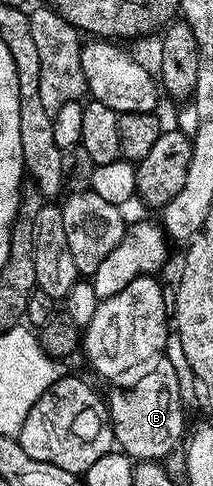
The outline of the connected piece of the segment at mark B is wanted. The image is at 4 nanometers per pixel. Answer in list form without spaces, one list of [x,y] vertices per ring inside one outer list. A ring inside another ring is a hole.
[[[166,356],[154,359],[139,376],[128,390],[119,386],[107,394],[113,436],[116,447],[136,463],[159,462],[174,450],[175,444],[179,444],[184,435],[185,399],[179,392],[177,372],[173,372],[173,364],[169,364]]]

